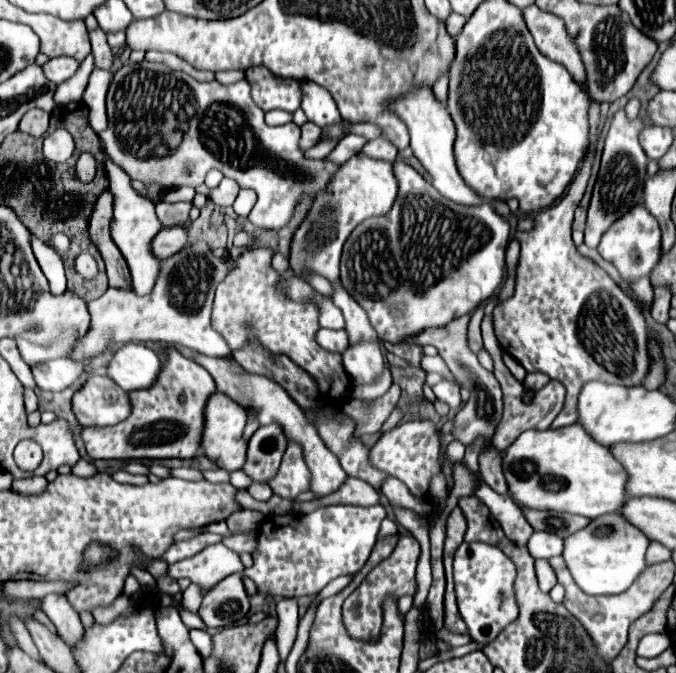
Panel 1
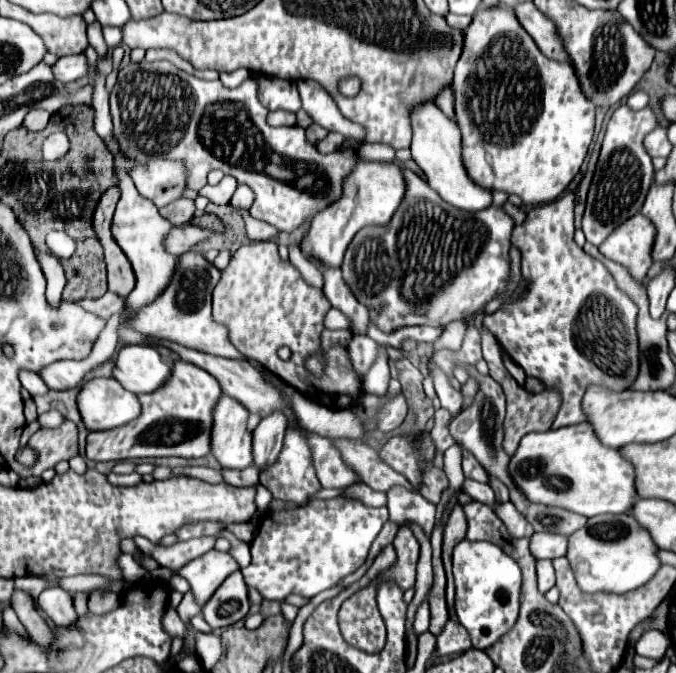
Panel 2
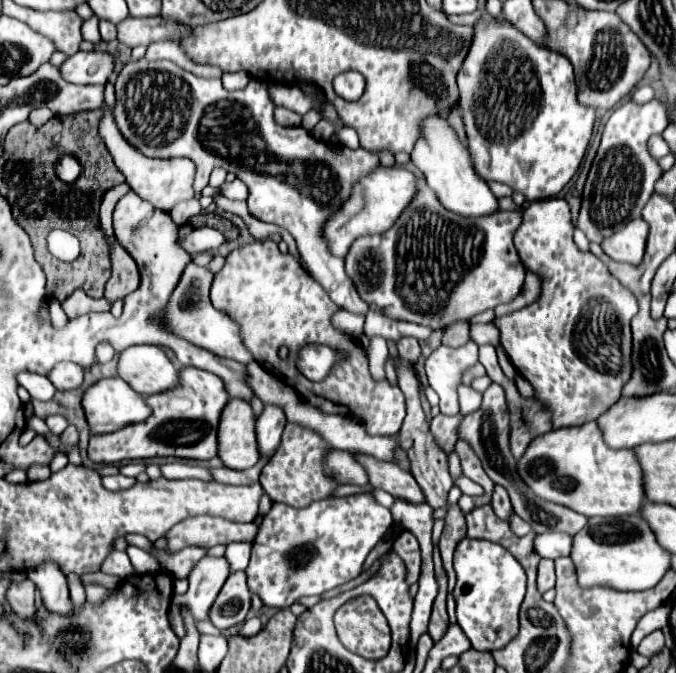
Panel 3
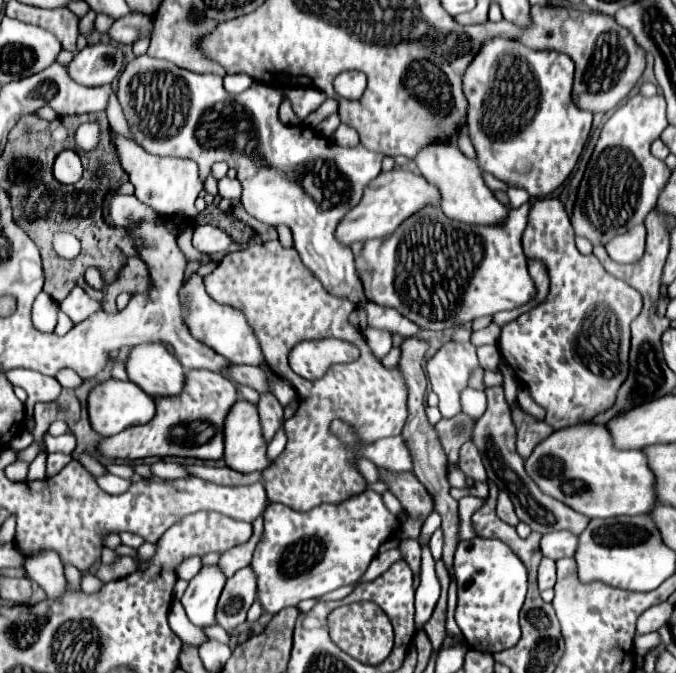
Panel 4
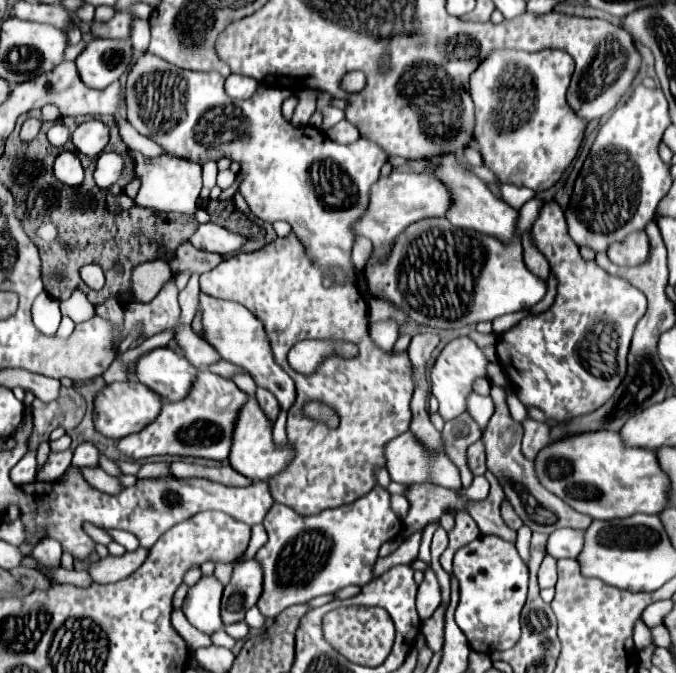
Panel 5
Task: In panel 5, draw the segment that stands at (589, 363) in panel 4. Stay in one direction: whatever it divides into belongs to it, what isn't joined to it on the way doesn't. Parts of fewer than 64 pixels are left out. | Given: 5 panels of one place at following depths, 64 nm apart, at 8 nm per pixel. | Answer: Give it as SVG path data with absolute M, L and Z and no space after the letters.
M544 202L536 222L530 228L534 246L548 258L550 270L558 280L558 292L552 306L542 314L528 314L516 326L498 336L496 352L500 366L508 374L512 388L526 406L538 406L548 420L570 420L590 414L616 392L626 376L626 356L636 322L646 312L646 296L630 286L628 280L606 274L594 260L584 260L578 246L570 240L564 210L554 202Z

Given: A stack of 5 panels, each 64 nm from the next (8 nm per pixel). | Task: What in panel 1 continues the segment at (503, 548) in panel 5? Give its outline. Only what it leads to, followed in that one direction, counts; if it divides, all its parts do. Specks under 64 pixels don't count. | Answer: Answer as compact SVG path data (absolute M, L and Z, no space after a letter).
M482 542L460 544L454 556L456 598L472 640L482 644L492 642L518 616L518 606L514 600L514 578L516 578L516 568L500 548Z

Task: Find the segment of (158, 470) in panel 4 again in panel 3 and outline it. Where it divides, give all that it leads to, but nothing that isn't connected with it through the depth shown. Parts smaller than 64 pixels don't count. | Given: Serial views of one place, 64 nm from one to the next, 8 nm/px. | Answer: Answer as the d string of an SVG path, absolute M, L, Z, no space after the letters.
M182 462L164 464L162 466L162 474L164 474L164 478L200 478L200 480L206 480L206 482L214 480L208 468L188 466L188 464L182 464Z

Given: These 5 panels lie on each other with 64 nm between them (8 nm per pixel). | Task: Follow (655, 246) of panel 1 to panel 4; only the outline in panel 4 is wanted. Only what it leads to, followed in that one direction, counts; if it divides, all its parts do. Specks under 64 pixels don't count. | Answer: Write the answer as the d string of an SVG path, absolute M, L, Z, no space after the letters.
M638 224L630 228L630 232L624 232L610 240L604 248L608 256L618 264L634 264L644 254L644 240L646 240L646 228L644 224Z

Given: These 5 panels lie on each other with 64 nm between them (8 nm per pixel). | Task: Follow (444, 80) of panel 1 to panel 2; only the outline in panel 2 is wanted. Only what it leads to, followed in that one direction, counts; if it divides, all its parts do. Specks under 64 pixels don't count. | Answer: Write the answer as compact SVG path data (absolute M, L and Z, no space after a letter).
M446 86L446 88L442 88L440 90L440 94L436 96L436 100L434 100L440 108L442 108L442 112L446 114L446 116L450 116L450 118L454 118L454 110L450 110L450 104L454 102L454 98L452 98L452 90L450 90L450 86Z

